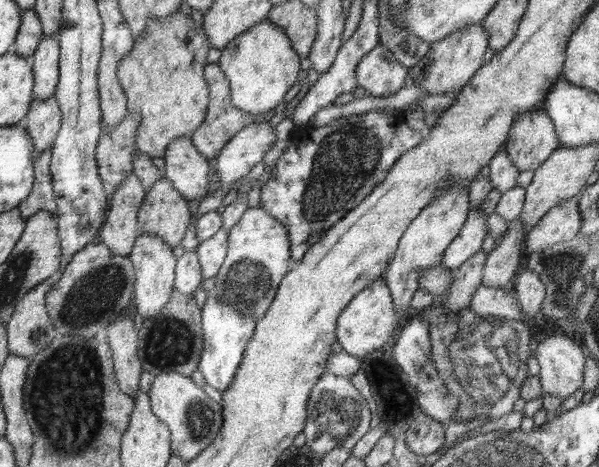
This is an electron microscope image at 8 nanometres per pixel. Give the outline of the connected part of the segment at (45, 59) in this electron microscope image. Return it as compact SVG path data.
M43 36L39 41L36 51L33 53L32 63L33 77L33 98L45 100L54 96L60 76L59 57L60 44L54 36Z

